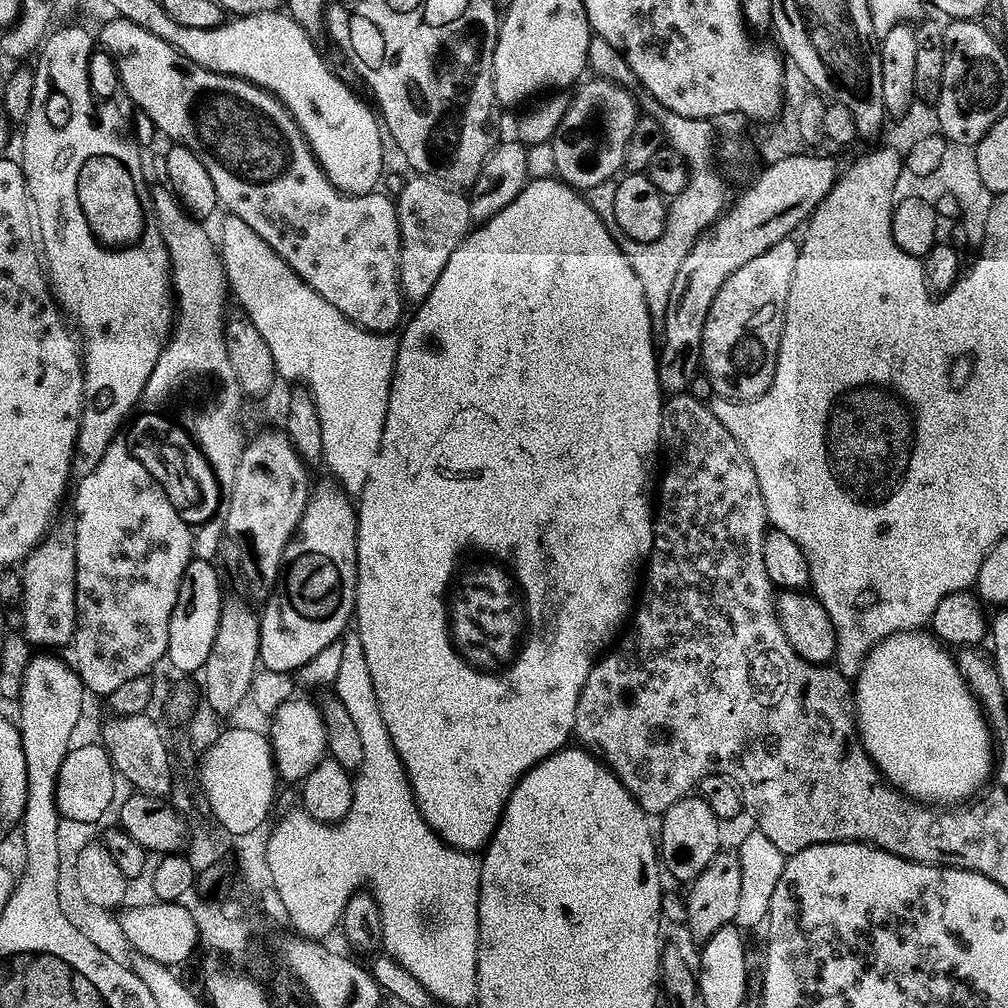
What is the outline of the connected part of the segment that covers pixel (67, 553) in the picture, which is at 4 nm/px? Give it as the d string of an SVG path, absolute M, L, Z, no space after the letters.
M53 527L22 562L22 635L30 645L38 646L40 650L58 650L54 648L71 645L76 635L76 533L71 527L60 527Z

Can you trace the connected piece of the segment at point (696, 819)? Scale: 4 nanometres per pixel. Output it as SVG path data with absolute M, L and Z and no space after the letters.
M687 796L667 809L661 817L662 826L658 828L658 850L665 868L682 884L691 883L706 868L721 849L720 821L703 799Z

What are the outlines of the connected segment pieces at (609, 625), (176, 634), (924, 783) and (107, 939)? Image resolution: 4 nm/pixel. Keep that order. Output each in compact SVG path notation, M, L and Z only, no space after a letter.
M559 178L551 179L529 179L524 189L518 194L518 198L514 198L514 202L510 202L510 206L498 210L498 214L494 214L494 218L473 227L464 237L464 241L456 247L454 254L450 254L450 262L446 262L446 270L442 270L442 278L438 278L438 282L434 282L434 290L430 290L428 297L419 301L417 308L420 309L413 314L412 321L410 321L410 316L407 323L403 325L396 345L396 373L392 376L388 413L384 423L380 453L374 462L372 473L363 492L359 493L358 496L354 631L361 636L366 663L369 666L370 678L373 679L374 694L377 695L382 719L386 721L386 730L390 730L394 750L398 750L400 761L406 770L412 793L416 799L416 805L420 808L424 821L451 848L473 854L479 853L492 839L496 827L500 824L500 815L504 813L506 802L519 780L534 765L541 764L547 756L554 755L569 743L576 727L576 707L582 686L596 661L600 659L605 649L617 639L622 626L629 623L634 611L634 597L638 592L638 577L645 567L648 553L652 551L654 477L658 472L656 452L658 456L662 448L660 438L662 389L656 369L658 344L655 339L652 341L654 321L646 304L646 294L642 294L642 282L638 282L638 274L634 274L634 270L630 270L630 262L620 253L618 242L612 237L610 230L606 230L602 218L598 218L598 214L594 214L594 210L590 210L587 199L577 189L571 188Z
M194 558L188 563L178 586L176 605L170 614L166 660L180 672L199 673L206 658L210 658L210 646L214 646L214 638L218 634L222 607L220 576L210 561L208 558Z
M927 631L895 632L893 636L886 637L885 640L878 642L869 650L868 657L860 666L860 675L855 677L854 680L854 723L860 733L860 743L868 751L868 756L880 769L884 779L892 787L899 788L905 796L910 796L917 802L931 802L936 806L956 806L952 804L958 803L959 800L970 799L976 791L979 793L989 783L990 777L993 775L994 737L980 703L977 702L975 696L972 695L972 691L966 686L953 653Z
M62 820L59 824L59 836L54 842L56 847L56 893L62 914L65 914L70 924L80 934L85 935L108 958L112 958L119 964L129 963L132 957L131 944L122 931L119 919L114 917L111 911L102 907L93 907L88 903L82 894L82 886L77 885L77 856L84 844L82 832L84 832L83 825L72 820Z

